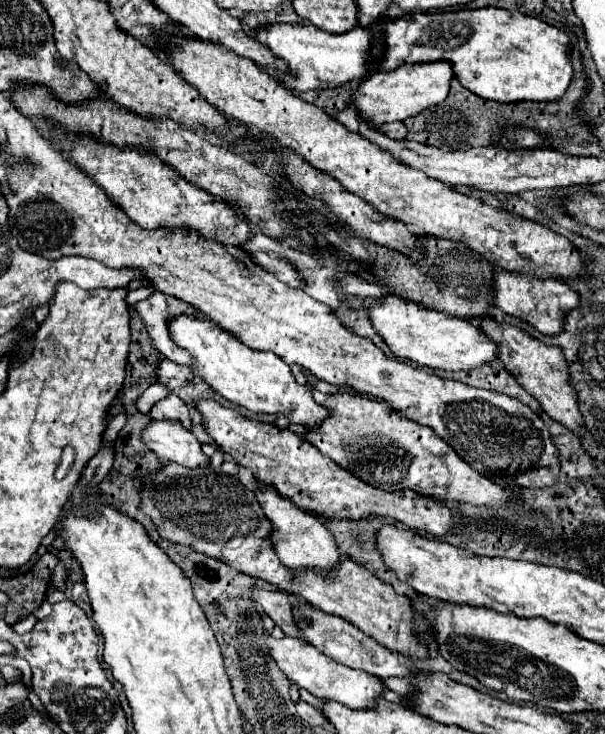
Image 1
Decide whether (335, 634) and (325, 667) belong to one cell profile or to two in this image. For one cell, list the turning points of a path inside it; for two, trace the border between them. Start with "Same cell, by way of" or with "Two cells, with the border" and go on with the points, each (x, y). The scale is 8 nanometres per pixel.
Two cells, with the border (303, 640), (339, 664), (346, 665), (350, 669), (362, 670), (363, 672), (381, 677), (383, 680)

